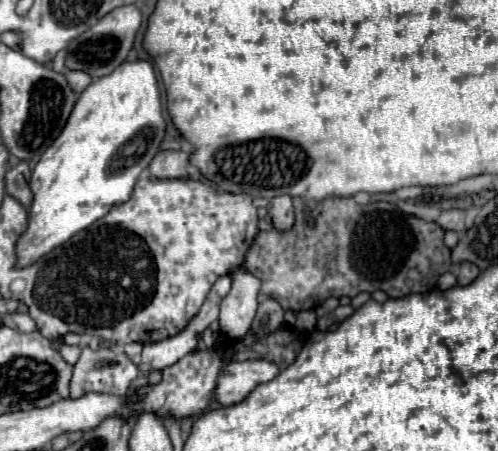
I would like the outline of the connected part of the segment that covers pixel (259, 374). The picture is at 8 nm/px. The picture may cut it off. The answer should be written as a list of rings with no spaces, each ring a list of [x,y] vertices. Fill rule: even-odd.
[[[244,360],[222,364],[214,398],[220,406],[242,402],[258,384],[270,382],[278,374],[278,366],[268,360]]]

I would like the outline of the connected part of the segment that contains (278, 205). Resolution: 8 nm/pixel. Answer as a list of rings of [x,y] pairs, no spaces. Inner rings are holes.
[[[282,194],[274,196],[268,204],[268,214],[272,216],[272,224],[278,230],[288,230],[294,224],[294,208],[292,208],[292,198]]]

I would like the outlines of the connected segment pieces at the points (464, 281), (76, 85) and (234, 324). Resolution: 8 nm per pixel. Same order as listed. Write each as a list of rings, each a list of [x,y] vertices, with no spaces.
[[[462,264],[458,270],[458,284],[468,286],[478,278],[478,274],[480,274],[480,270],[474,268],[474,264]]]
[[[70,70],[70,72],[66,72],[66,80],[68,80],[70,88],[74,88],[76,94],[80,94],[80,92],[92,82],[92,78],[90,78],[86,72],[78,72],[78,70]]]
[[[238,268],[232,276],[234,276],[234,284],[220,304],[218,322],[222,334],[240,340],[246,336],[246,332],[252,326],[258,308],[256,298],[260,290],[260,280],[254,274],[250,274],[246,268]]]

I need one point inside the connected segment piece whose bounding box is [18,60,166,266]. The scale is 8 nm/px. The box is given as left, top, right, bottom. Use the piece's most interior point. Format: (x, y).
(116, 128)

